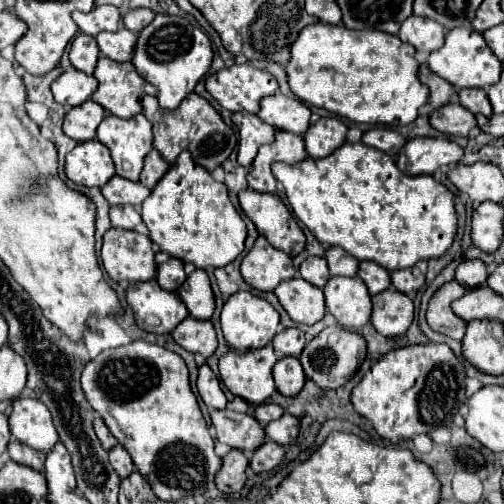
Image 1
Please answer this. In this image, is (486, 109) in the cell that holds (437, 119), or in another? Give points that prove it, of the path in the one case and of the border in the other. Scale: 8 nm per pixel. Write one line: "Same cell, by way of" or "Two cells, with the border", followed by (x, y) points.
Two cells, with the border (459, 103), (464, 108), (467, 108), (470, 112), (472, 112), (472, 114), (476, 115)

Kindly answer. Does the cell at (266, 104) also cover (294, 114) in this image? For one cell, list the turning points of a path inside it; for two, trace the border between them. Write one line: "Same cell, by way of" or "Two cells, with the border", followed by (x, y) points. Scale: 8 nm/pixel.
Same cell, by way of (280, 115)

